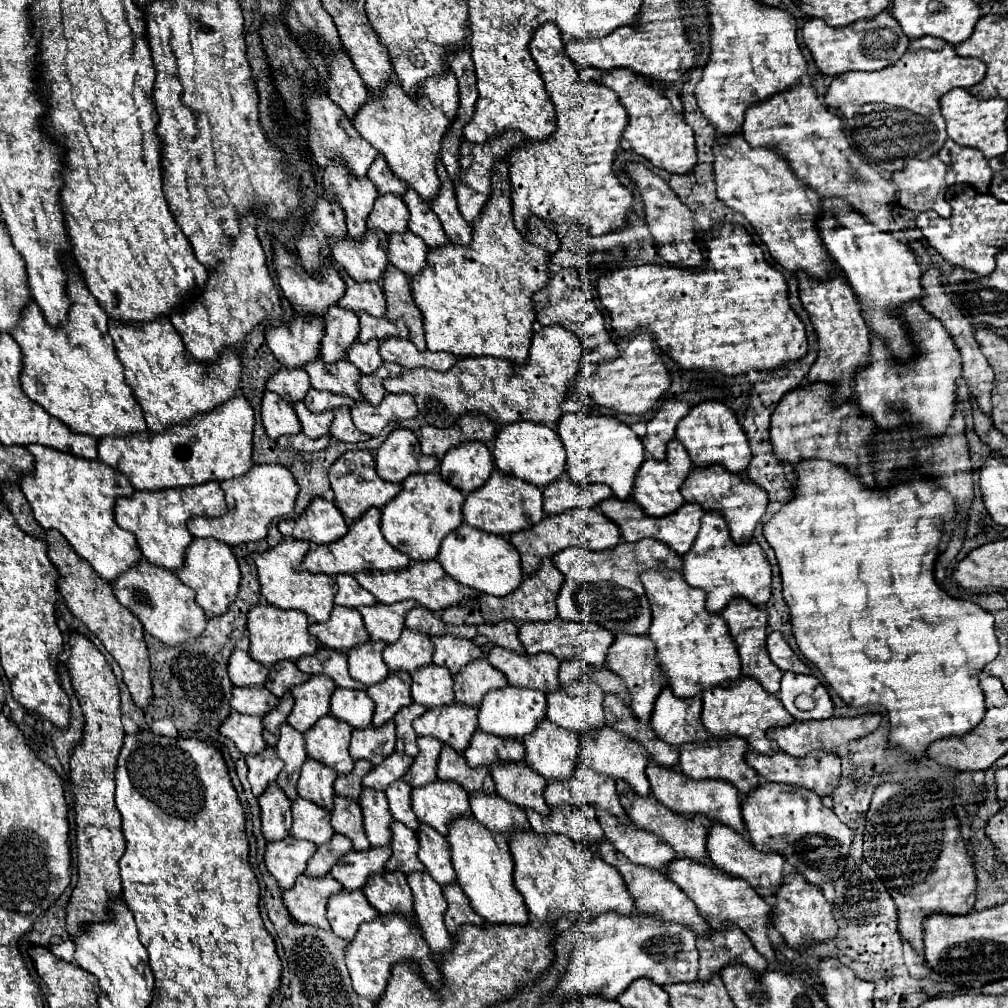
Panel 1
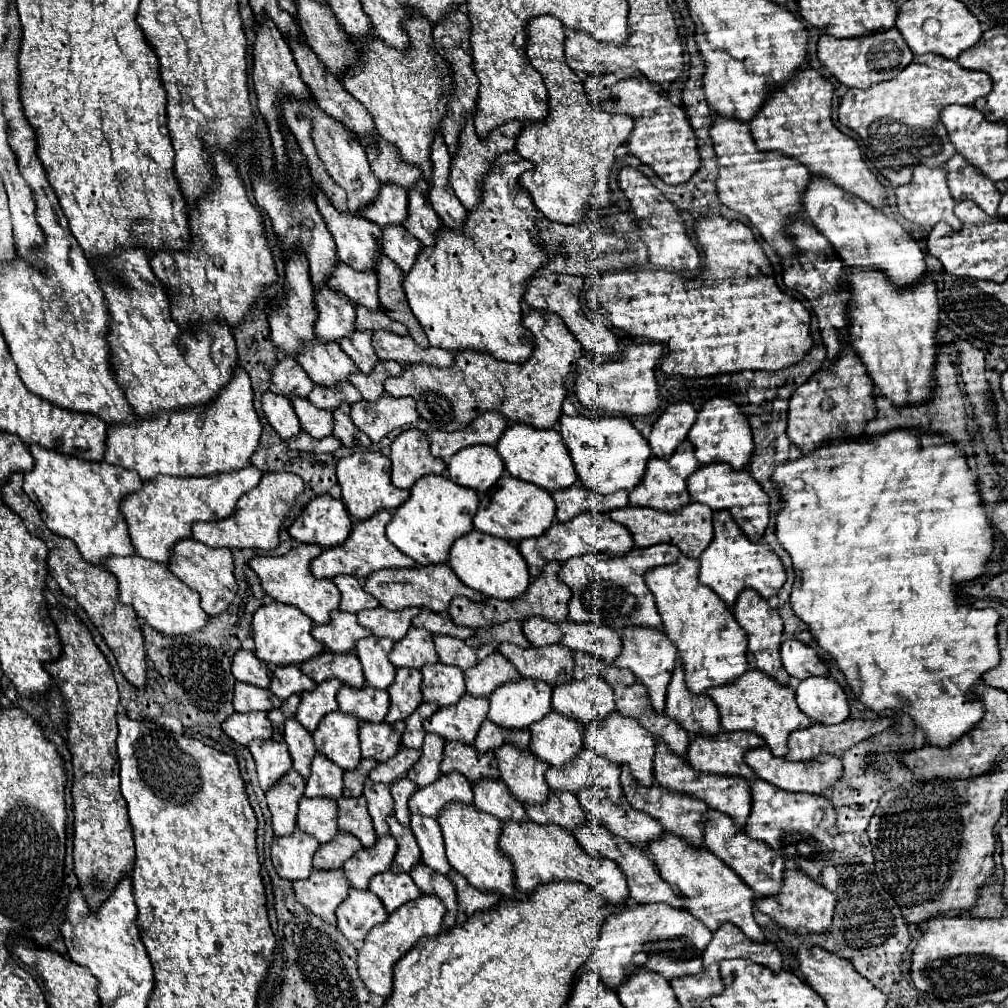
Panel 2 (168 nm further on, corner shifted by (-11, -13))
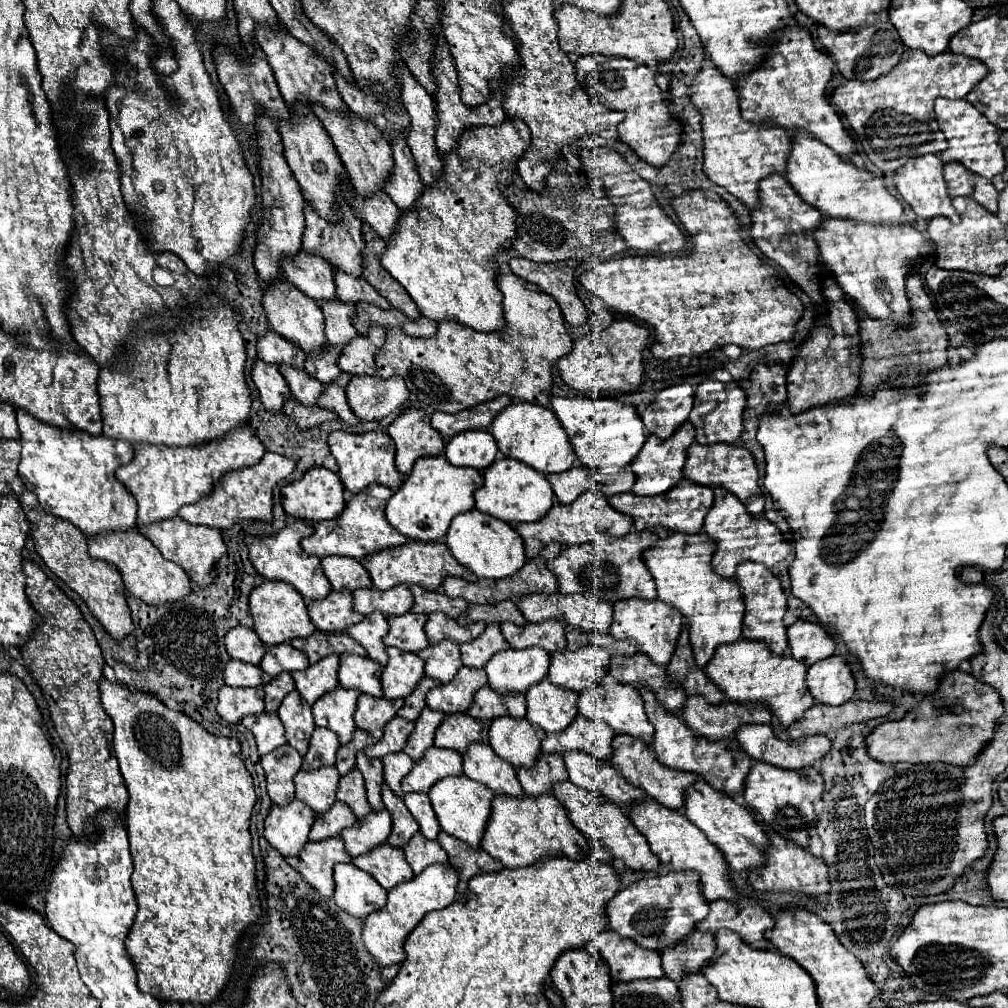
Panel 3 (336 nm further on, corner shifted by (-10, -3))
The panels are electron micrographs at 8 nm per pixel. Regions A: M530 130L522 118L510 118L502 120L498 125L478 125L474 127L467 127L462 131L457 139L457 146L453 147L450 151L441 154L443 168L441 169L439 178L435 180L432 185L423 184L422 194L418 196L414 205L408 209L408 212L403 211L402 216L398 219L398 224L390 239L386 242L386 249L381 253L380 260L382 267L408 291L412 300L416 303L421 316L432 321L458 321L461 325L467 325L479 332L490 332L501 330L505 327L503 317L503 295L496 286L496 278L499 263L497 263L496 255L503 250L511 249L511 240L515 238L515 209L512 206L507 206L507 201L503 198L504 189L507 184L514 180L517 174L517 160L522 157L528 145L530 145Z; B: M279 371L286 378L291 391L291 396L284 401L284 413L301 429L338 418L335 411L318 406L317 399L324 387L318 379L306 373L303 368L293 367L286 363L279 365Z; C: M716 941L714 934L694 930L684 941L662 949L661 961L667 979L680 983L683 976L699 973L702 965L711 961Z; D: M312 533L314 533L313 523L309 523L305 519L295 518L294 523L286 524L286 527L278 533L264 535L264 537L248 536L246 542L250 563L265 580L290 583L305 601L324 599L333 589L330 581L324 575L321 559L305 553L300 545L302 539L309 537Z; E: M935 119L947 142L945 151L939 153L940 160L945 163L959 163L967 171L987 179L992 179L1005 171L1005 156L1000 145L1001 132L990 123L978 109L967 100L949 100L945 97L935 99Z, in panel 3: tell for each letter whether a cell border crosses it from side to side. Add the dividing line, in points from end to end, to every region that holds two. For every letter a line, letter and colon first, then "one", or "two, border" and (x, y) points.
A: one
B: two, border (291, 396), (294, 396), (304, 404), (316, 404)
C: one
D: one
E: one

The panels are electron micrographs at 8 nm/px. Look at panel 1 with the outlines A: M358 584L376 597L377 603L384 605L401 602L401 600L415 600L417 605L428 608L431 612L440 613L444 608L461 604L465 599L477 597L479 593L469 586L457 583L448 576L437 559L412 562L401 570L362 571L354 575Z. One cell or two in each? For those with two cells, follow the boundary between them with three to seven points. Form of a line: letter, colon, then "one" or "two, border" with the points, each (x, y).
A: one

